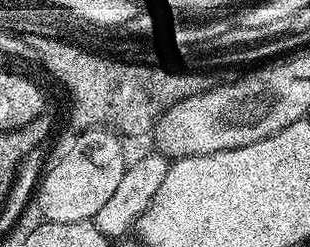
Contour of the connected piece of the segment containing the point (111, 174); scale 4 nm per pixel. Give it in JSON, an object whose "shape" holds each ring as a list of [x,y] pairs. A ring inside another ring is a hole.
{"shape":[[[99,126],[79,131],[77,135],[78,141],[47,170],[38,188],[36,208],[52,222],[93,220],[97,211],[115,193],[128,167],[119,133]]]}

